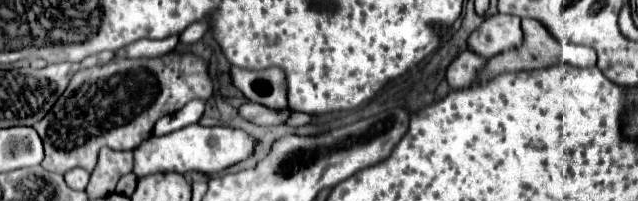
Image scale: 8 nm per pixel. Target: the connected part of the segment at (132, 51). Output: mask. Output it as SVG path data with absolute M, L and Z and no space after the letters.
M179 36L173 38L163 38L163 40L147 40L143 38L141 42L133 42L123 48L123 56L127 58L157 58L167 52L171 52L179 42Z

